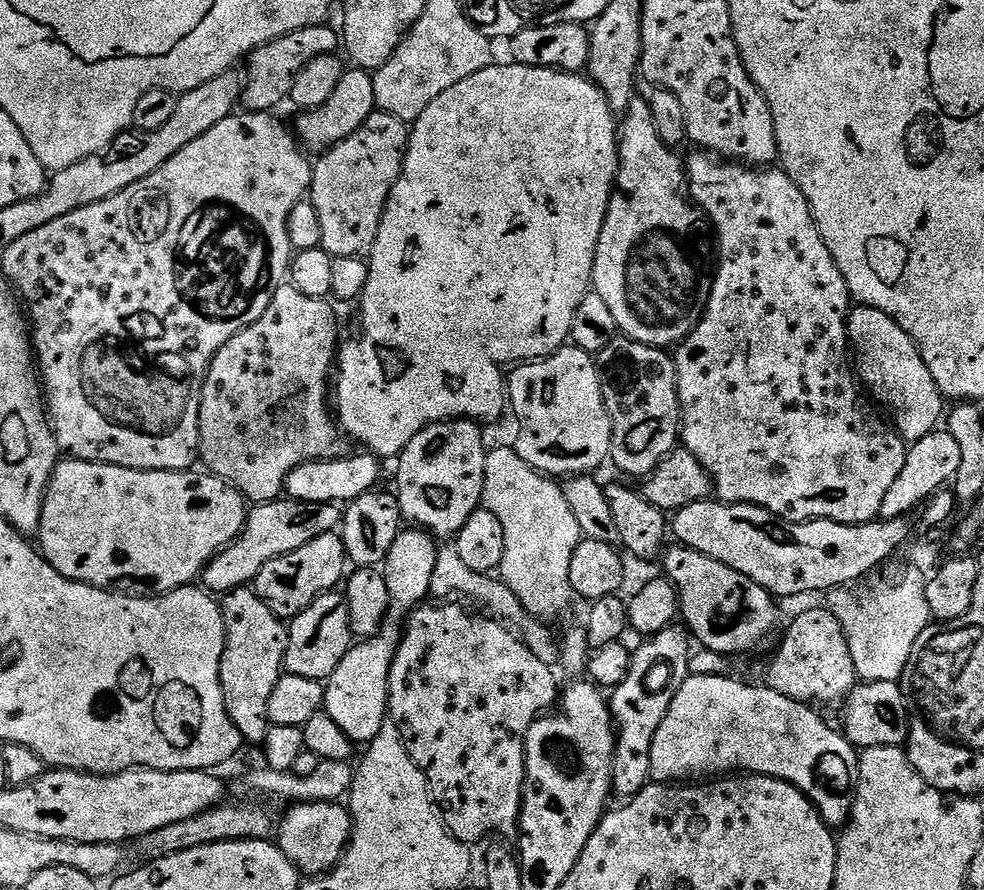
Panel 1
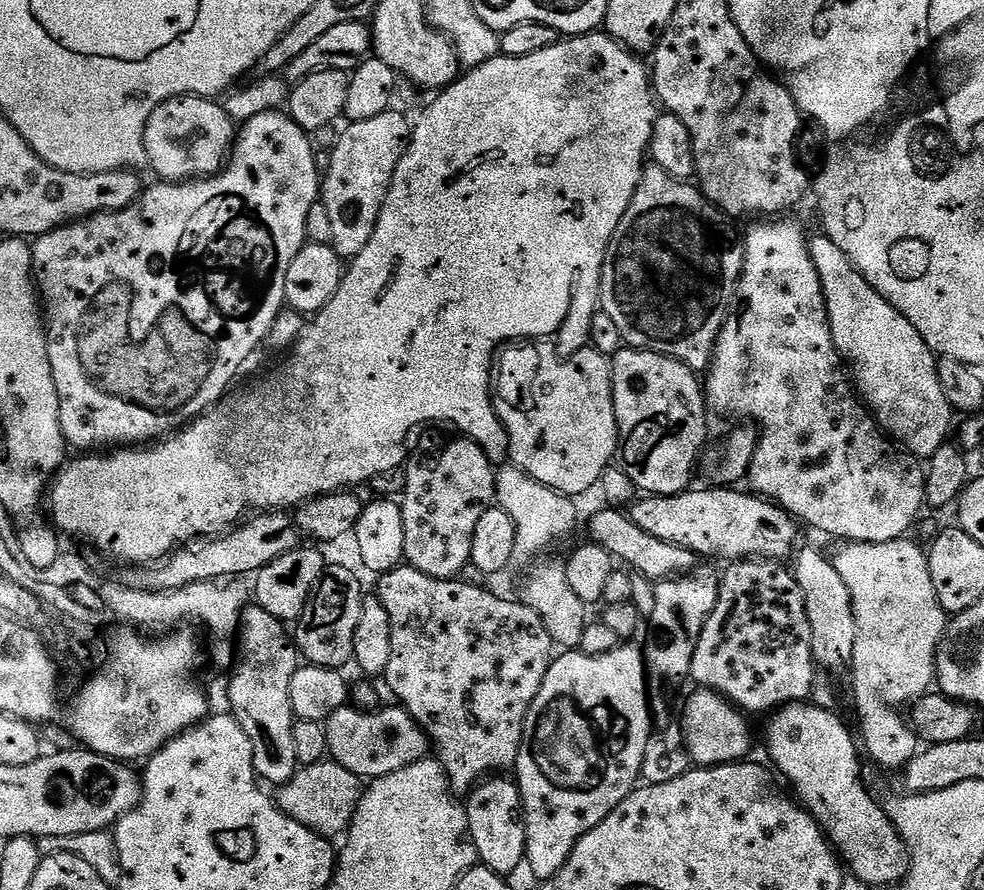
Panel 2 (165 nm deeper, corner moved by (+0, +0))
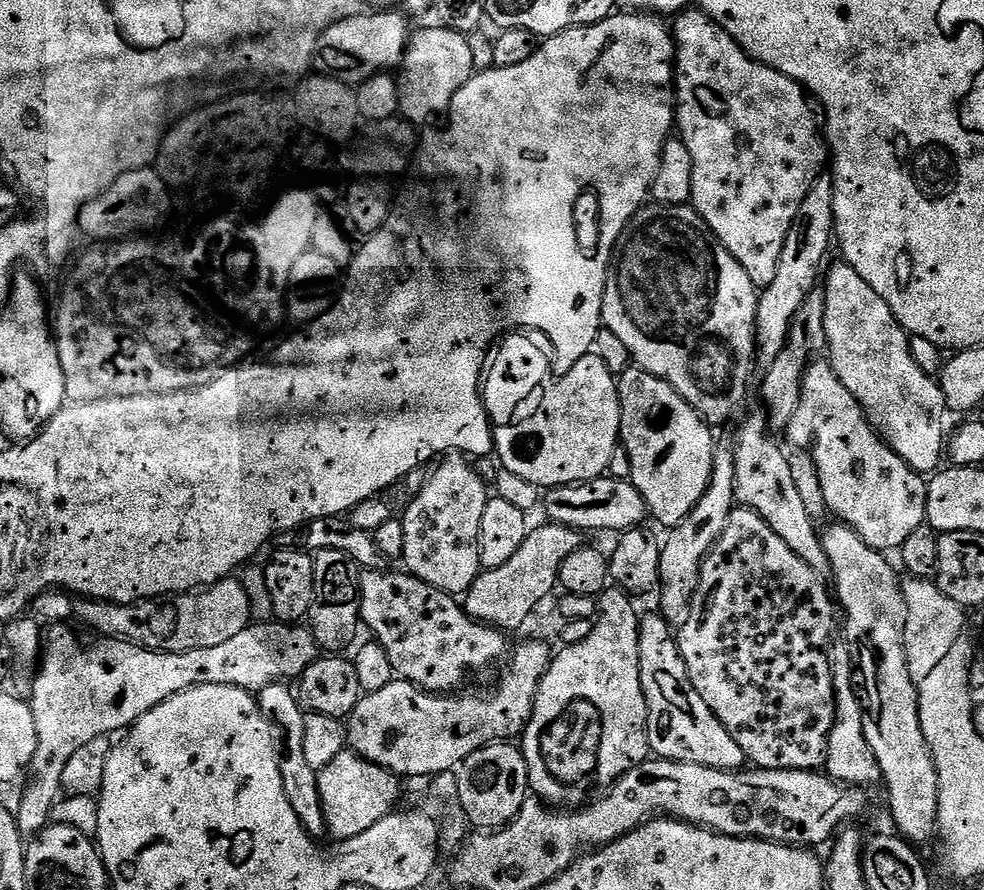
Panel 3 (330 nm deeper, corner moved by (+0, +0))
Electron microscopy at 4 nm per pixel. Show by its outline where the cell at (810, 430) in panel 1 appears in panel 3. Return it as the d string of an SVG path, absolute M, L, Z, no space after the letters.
M820 359L809 363L804 372L798 410L794 410L786 429L788 440L804 448L800 450L812 447L810 455L812 461L817 464L826 506L837 521L853 528L872 548L899 550L910 534L925 523L928 493L925 477L915 472L894 449L884 443L880 433L873 428L871 420L864 413L863 406L856 401L854 394L850 394L850 390L846 390L846 386L842 386L831 363L827 359Z

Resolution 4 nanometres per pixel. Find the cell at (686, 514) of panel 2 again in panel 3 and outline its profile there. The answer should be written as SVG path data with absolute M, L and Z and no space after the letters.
M607 474L598 480L588 480L585 484L564 484L560 488L547 489L544 500L544 508L548 511L547 519L553 524L565 524L571 528L578 528L585 533L588 532L613 532L619 534L643 525L646 520L646 509L642 494L631 482L627 480L616 480Z

